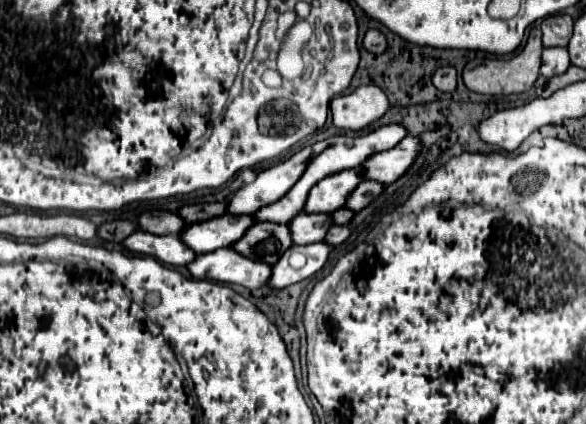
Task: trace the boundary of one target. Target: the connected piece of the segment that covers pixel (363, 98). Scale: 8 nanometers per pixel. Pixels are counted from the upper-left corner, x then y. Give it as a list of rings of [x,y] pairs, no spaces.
[[[359,86],[351,94],[337,96],[331,102],[331,112],[333,112],[333,124],[339,128],[349,128],[349,130],[361,130],[367,124],[379,120],[389,108],[389,100],[385,92],[375,86]]]

